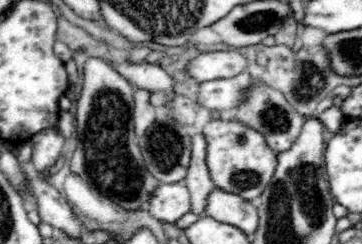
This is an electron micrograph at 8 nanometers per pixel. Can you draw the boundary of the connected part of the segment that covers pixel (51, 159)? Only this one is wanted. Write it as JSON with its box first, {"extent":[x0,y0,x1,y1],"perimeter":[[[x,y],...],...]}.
{"extent":[33,128,65,172],"perimeter":[[[45,128],[37,132],[33,138],[33,166],[37,172],[43,172],[51,168],[61,152],[61,146],[65,144],[65,138],[59,134],[57,128]]]}

